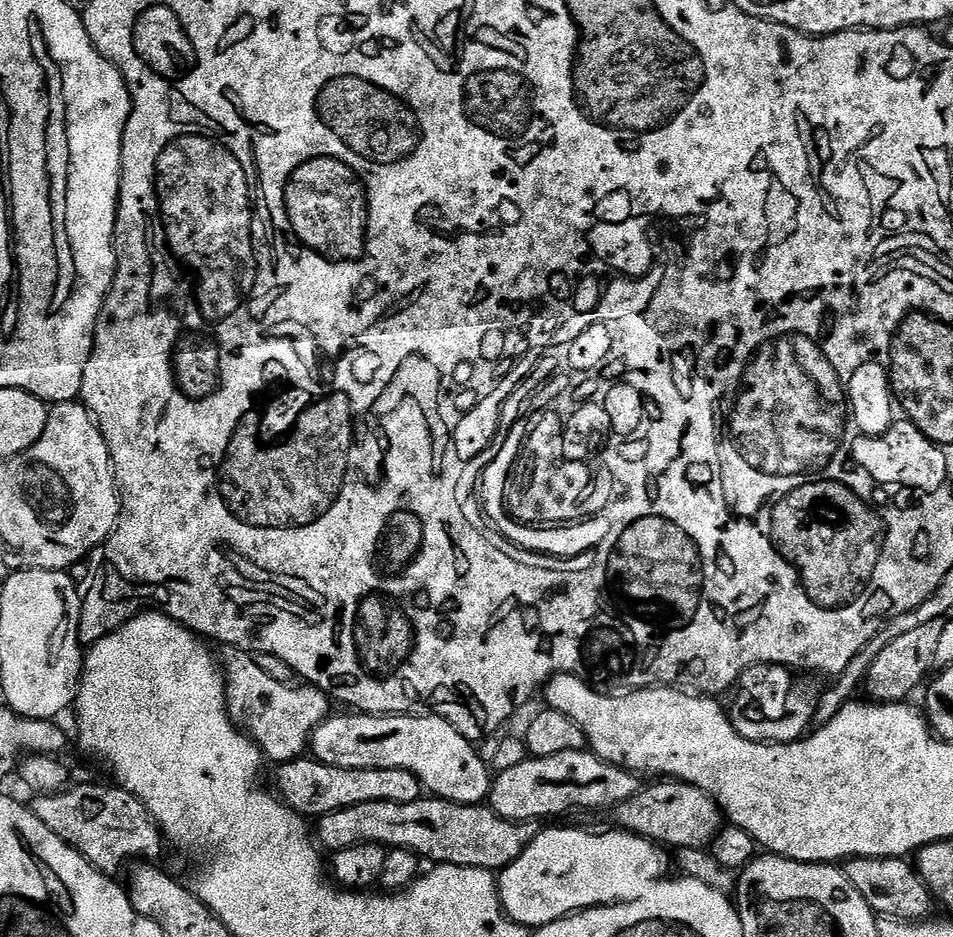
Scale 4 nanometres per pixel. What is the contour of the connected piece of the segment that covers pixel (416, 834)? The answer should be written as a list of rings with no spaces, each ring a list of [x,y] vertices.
[[[421,798],[414,802],[362,802],[319,817],[318,824],[319,847],[329,853],[355,844],[383,844],[387,849],[410,850],[425,861],[432,860],[428,862],[433,865],[453,864],[489,870],[502,870],[517,860],[542,830],[539,823],[507,820],[487,806],[455,804],[439,798]]]

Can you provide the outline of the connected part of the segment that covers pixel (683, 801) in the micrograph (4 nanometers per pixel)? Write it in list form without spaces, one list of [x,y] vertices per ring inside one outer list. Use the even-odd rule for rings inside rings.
[[[671,778],[641,787],[626,802],[616,805],[614,815],[621,829],[635,836],[645,836],[657,846],[669,844],[672,850],[682,848],[707,849],[722,827],[722,813],[710,794],[698,786]]]

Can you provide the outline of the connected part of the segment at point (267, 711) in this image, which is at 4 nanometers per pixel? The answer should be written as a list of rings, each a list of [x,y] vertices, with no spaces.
[[[239,650],[231,653],[228,661],[223,661],[224,707],[239,731],[247,734],[260,747],[265,761],[273,760],[273,765],[289,764],[305,751],[313,728],[327,720],[330,715],[330,698],[321,688],[300,686],[291,688],[280,680],[275,680],[268,672],[263,672],[255,664],[253,657]]]

